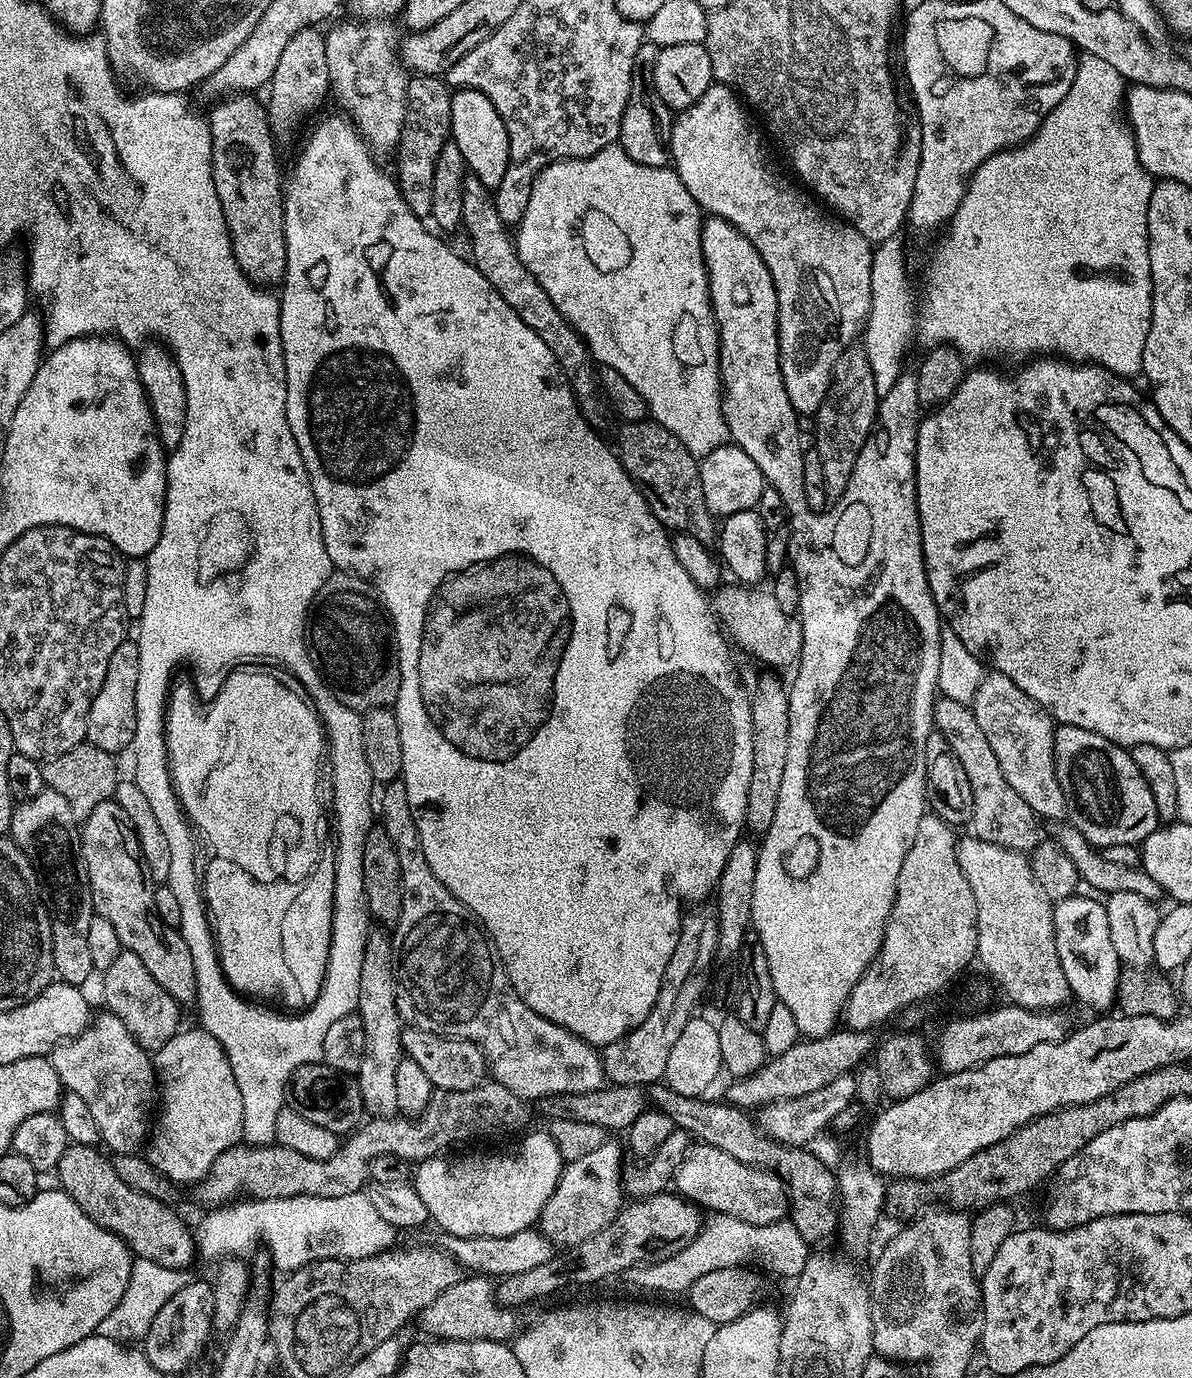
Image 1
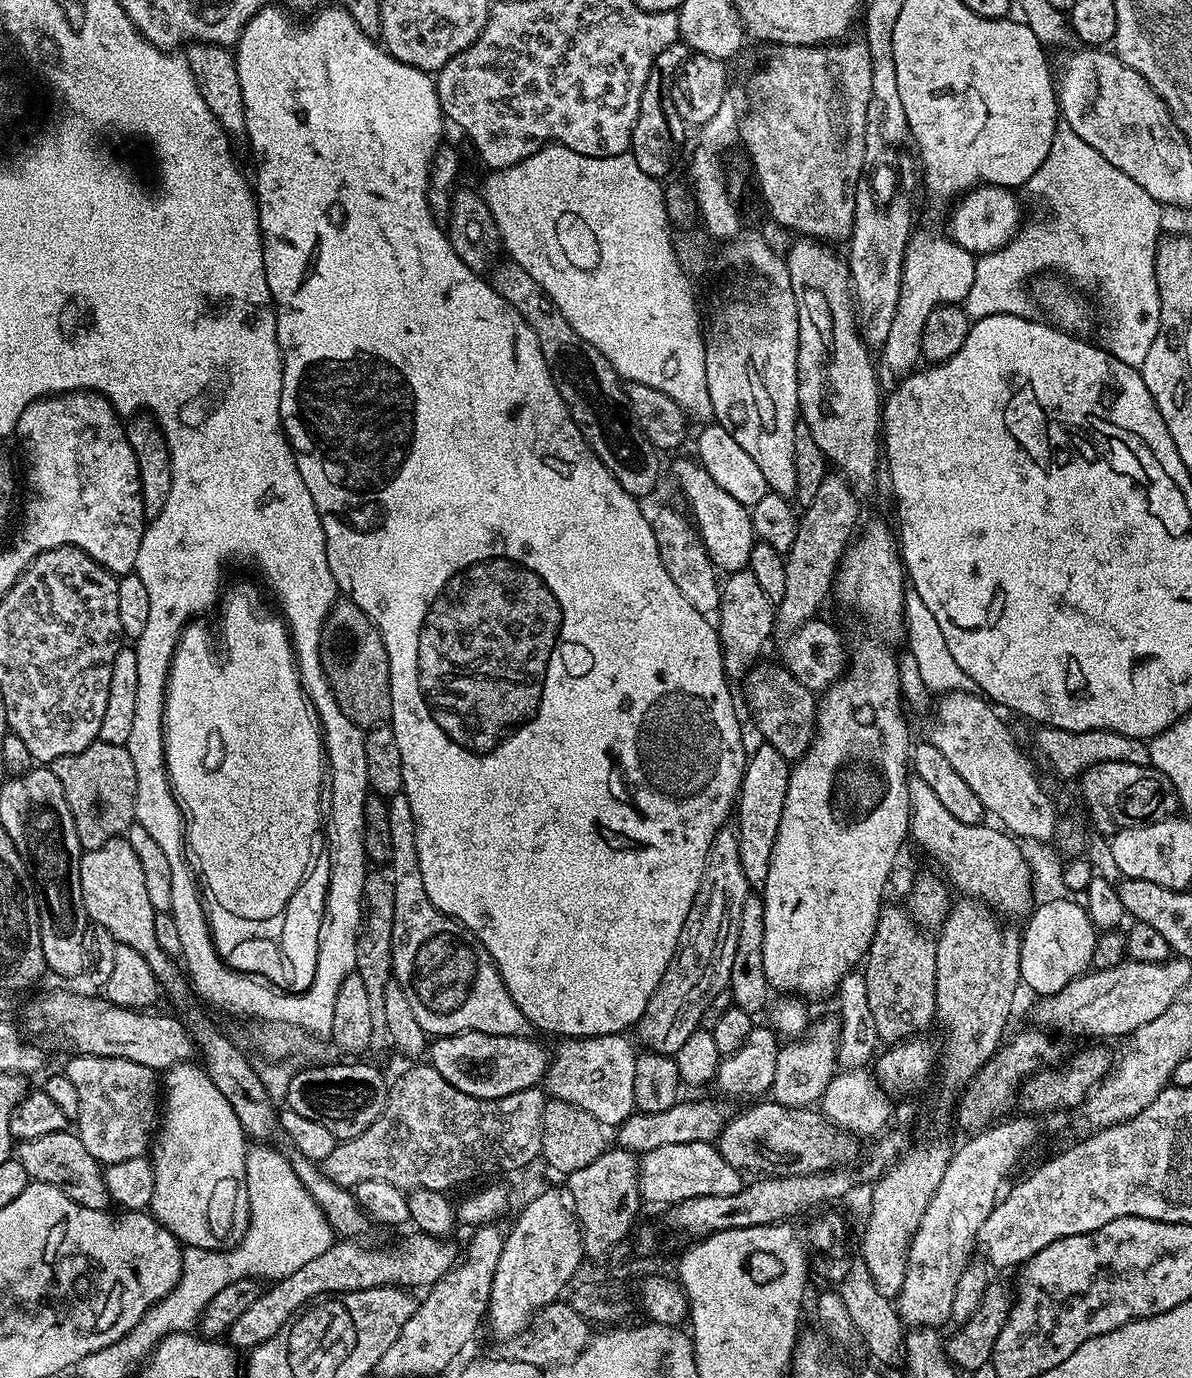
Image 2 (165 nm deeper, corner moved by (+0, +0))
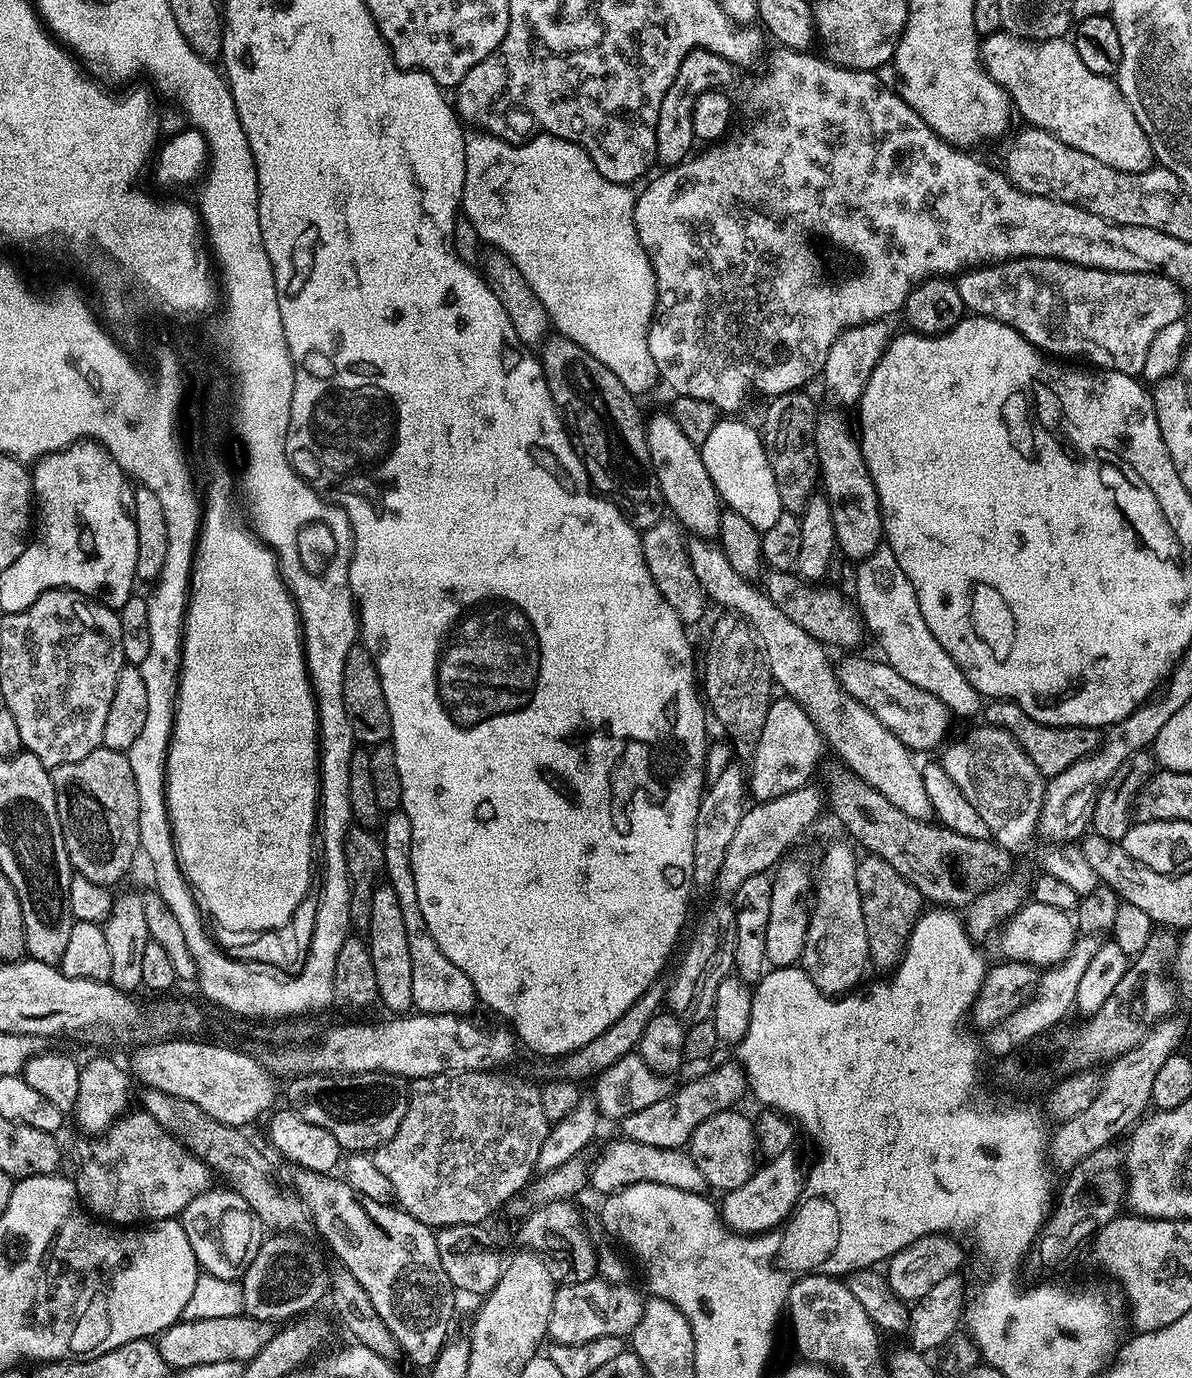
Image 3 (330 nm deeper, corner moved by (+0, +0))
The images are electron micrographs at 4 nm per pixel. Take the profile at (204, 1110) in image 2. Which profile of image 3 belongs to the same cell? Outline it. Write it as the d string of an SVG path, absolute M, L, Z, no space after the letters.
M205 1190L196 1195L178 1219L182 1230L186 1230L186 1238L190 1238L190 1247L194 1249L194 1258L201 1269L214 1278L239 1281L250 1262L254 1262L254 1254L258 1254L262 1225L235 1190L223 1191Z

